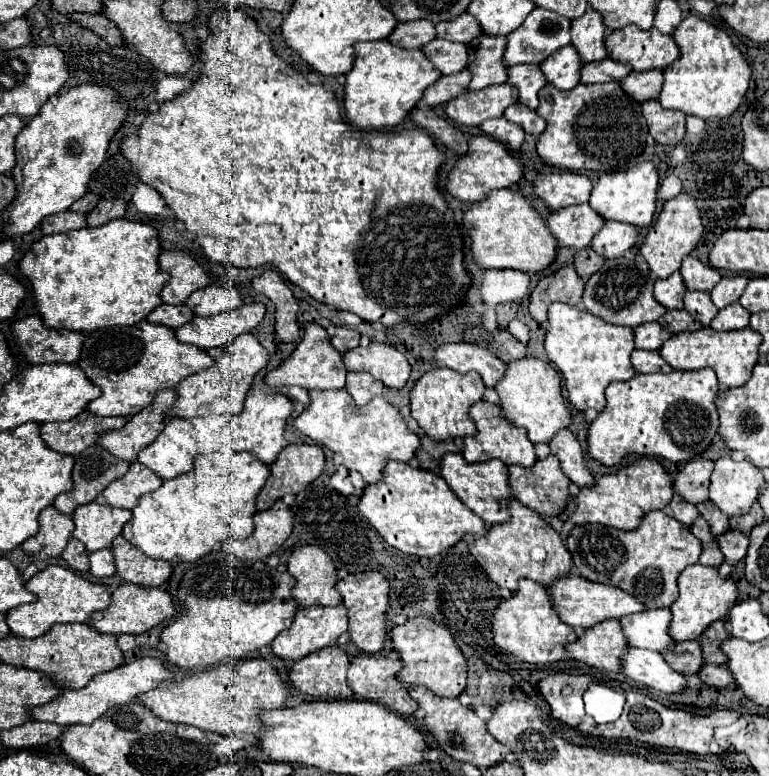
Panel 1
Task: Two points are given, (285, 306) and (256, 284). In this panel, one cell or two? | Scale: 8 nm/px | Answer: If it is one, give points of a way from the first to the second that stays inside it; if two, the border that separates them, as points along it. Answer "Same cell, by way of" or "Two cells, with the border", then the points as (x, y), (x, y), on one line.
Same cell, by way of (268, 286)

